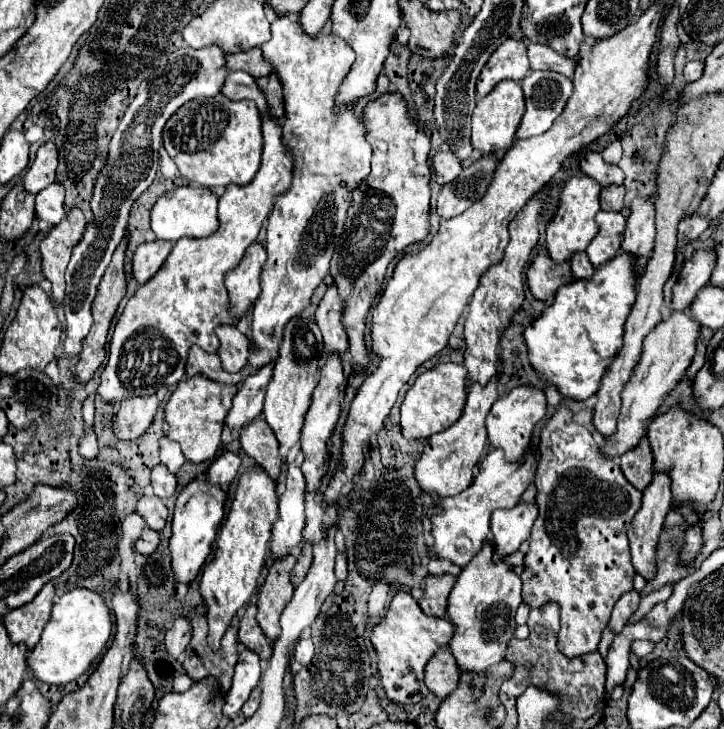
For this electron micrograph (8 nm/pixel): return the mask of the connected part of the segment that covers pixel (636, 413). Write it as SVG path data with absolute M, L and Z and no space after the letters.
M675 312L669 320L663 320L643 340L641 358L639 358L627 386L621 392L623 406L621 406L621 412L617 418L617 432L615 432L615 436L605 438L605 444L601 448L601 452L607 458L623 456L627 450L631 450L639 444L639 440L645 436L645 422L651 422L655 418L655 412L663 404L665 396L683 380L685 370L693 360L697 338L699 338L699 324L695 324L695 320L683 312Z

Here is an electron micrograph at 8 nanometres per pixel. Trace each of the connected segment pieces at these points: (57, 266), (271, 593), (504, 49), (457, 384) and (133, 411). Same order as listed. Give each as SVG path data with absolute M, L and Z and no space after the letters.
M71 208L69 216L55 224L39 246L43 274L53 284L53 300L59 304L65 298L65 268L71 258L71 248L81 240L85 224L85 214L79 208Z
M287 556L285 560L281 558L265 570L267 574L257 602L257 622L263 628L263 634L269 638L271 646L275 644L275 636L279 636L279 616L287 606L287 600L291 600L291 592L295 590L289 580L295 562L295 556Z
M507 38L505 44L501 44L487 64L483 66L479 78L477 78L477 94L487 96L497 82L509 78L509 80L523 80L529 72L529 60L527 60L527 42L525 40L513 40Z
M437 364L435 368L419 374L401 402L401 430L407 440L427 440L459 420L467 400L465 376L467 370L459 364Z
M137 396L123 400L113 416L111 430L119 440L137 440L151 426L159 400L157 396Z

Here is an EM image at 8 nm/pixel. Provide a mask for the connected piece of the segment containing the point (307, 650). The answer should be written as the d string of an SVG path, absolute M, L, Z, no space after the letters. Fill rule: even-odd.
M303 636L295 644L295 662L299 662L301 666L307 666L311 662L311 658L313 658L313 642L311 642L311 638Z

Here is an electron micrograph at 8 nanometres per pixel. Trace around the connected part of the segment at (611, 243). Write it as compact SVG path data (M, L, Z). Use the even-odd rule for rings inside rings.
M597 212L595 216L599 234L587 246L587 256L593 266L605 264L621 250L623 232L625 232L625 218L619 212Z

